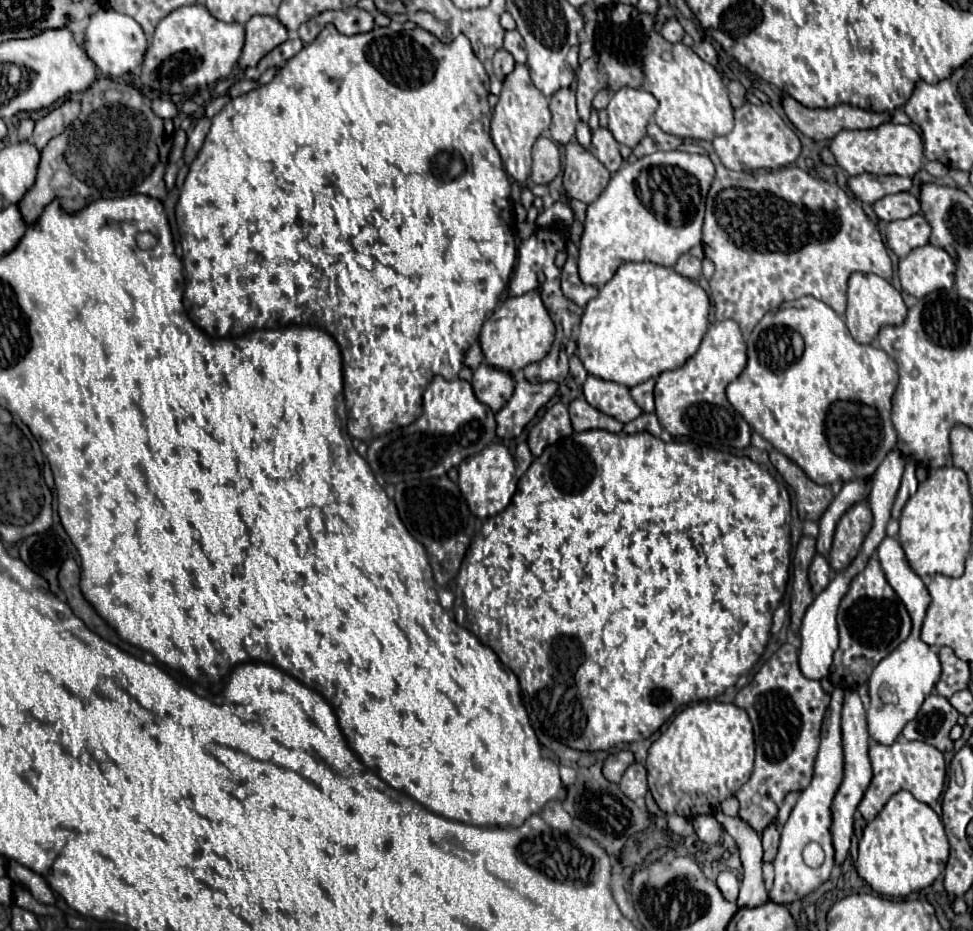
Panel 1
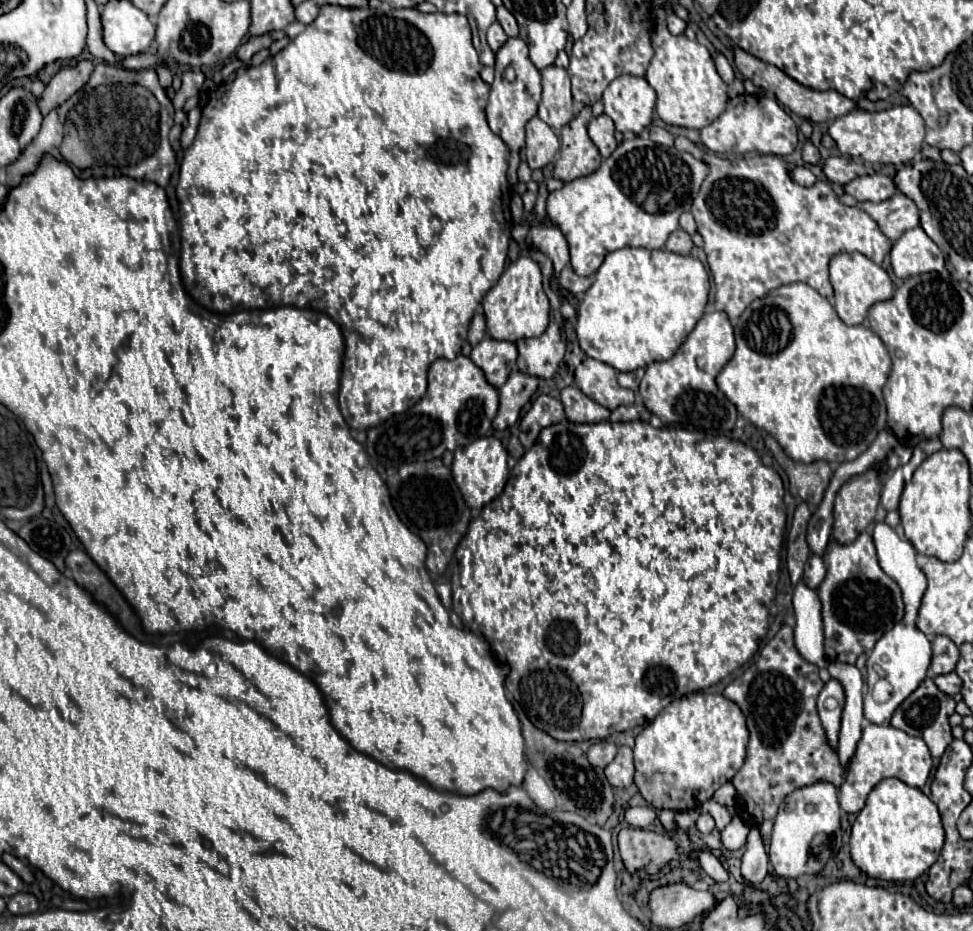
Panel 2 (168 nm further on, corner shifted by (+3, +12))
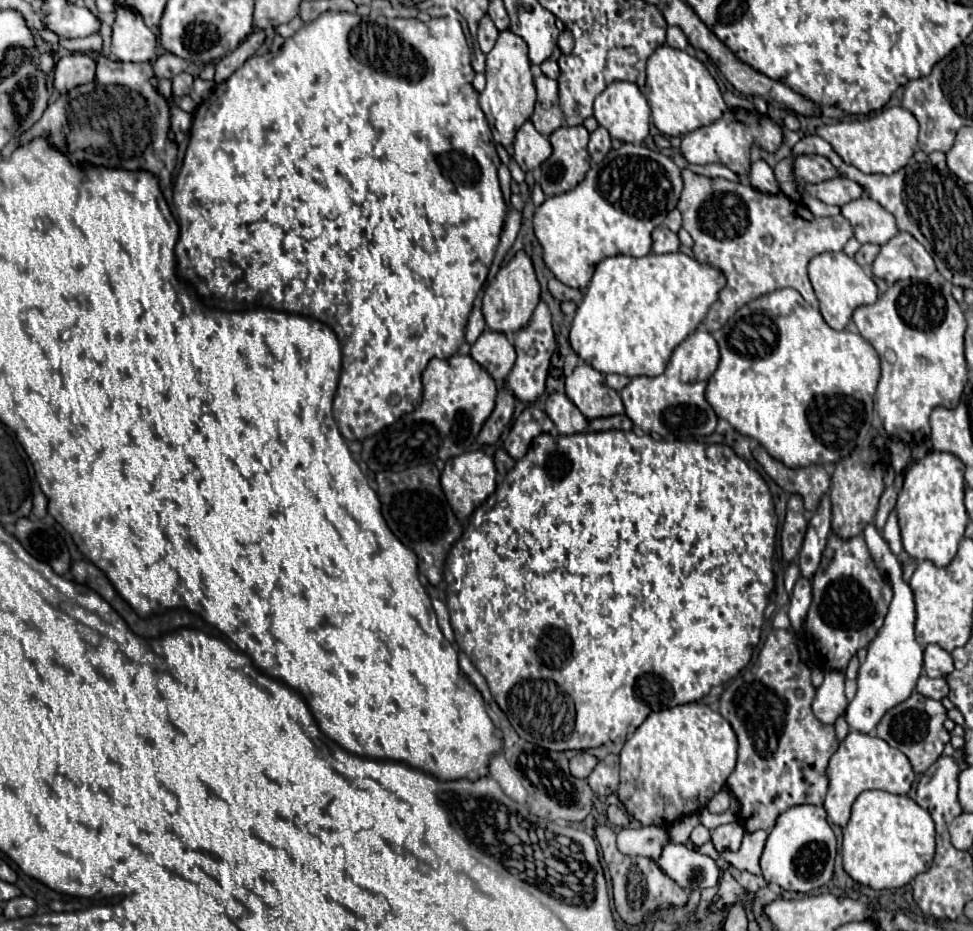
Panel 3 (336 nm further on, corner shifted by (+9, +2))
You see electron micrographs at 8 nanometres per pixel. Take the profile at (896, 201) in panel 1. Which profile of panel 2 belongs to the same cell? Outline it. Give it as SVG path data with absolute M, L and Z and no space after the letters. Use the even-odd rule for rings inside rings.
M874 174L874 176L860 176L844 186L846 194L854 196L858 202L884 202L896 194L896 184L890 176Z

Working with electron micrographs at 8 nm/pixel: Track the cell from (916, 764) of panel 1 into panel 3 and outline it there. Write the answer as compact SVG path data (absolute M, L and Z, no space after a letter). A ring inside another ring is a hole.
M850 730L848 736L840 742L838 750L830 758L826 776L828 776L830 788L828 788L828 794L824 800L824 810L828 814L828 822L842 826L842 828L848 824L852 802L856 800L856 796L860 792L876 788L876 790L892 792L892 794L908 794L908 790L914 782L914 770L912 770L908 758L900 750L888 746L878 736L862 734L856 730Z

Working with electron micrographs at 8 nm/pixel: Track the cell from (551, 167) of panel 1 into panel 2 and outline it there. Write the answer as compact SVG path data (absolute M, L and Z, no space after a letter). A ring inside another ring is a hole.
M534 116L526 124L526 162L532 170L544 168L550 164L560 148L560 142L554 134L554 130L544 124L538 116Z

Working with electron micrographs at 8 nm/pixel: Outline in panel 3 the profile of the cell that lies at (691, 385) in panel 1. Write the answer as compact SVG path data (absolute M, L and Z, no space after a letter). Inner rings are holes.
M706 330L692 332L672 354L668 368L660 376L636 376L622 388L620 396L626 416L646 434L658 434L664 440L700 440L714 432L716 414L704 398L708 378L718 368L718 344Z

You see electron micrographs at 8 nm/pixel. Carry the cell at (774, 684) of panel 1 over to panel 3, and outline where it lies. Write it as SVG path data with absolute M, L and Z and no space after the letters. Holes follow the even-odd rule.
M772 630L758 654L758 660L736 676L720 696L718 712L730 722L738 736L738 762L734 772L728 776L728 784L734 790L740 802L738 820L746 828L746 832L766 830L770 832L776 824L776 818L792 806L798 804L814 804L822 806L828 790L826 766L830 756L838 750L838 738L832 726L824 726L812 714L812 700L816 688L810 682L810 670L800 660L796 648L796 636L792 630ZM796 688L804 690L804 696L798 698Z

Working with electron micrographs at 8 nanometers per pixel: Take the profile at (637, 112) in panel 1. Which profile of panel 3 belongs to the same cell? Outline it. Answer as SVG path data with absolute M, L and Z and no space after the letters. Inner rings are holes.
M612 82L606 90L594 100L594 118L602 128L610 132L612 138L630 144L642 144L648 136L650 126L650 106L646 96L638 90L634 82Z

